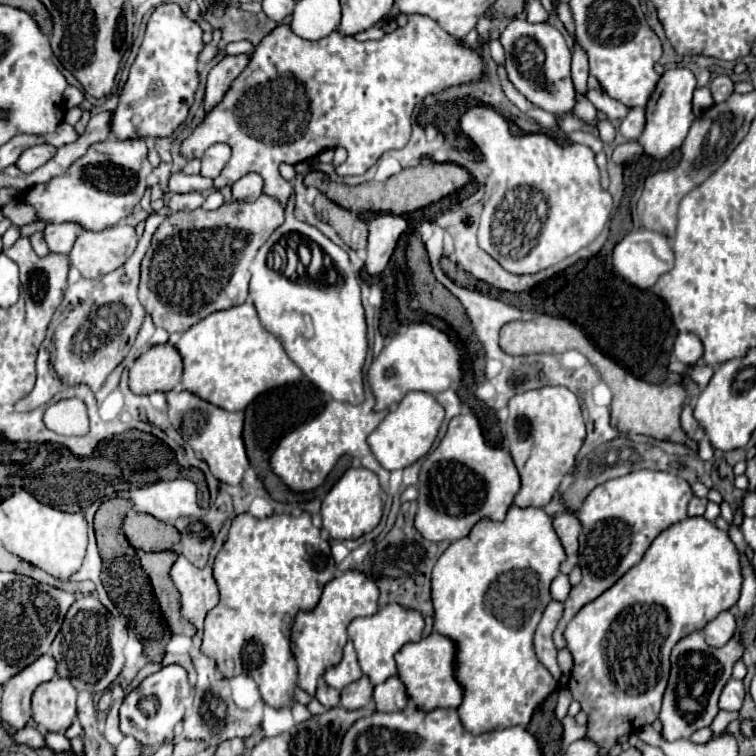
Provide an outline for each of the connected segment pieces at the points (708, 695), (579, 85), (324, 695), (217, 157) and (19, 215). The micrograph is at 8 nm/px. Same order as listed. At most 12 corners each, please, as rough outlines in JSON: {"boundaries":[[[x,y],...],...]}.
{"boundaries":[[[692,632],[672,650],[662,736],[690,738],[718,714],[742,638],[712,648]],[[574,38],[572,80],[578,92],[586,92],[588,56]],[[324,682],[318,684],[316,698],[326,708],[340,704],[340,692]],[[228,144],[202,156],[202,176],[216,178],[230,156]],[[20,200],[2,208],[12,224],[28,226],[38,222],[36,210]]]}

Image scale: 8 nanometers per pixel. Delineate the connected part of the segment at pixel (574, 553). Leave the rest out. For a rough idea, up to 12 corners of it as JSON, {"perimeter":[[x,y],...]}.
{"perimeter":[[574,512],[554,516],[554,530],[566,550],[564,574],[578,562],[582,524]]}

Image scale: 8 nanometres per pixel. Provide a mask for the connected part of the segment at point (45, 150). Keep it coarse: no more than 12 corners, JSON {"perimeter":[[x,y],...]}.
{"perimeter":[[52,144],[22,152],[18,168],[34,172],[56,154]]}

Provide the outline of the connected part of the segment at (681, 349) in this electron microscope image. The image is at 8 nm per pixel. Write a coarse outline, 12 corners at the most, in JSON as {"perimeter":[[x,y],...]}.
{"perimeter":[[692,332],[678,334],[674,358],[694,366],[702,354],[702,340]]}

